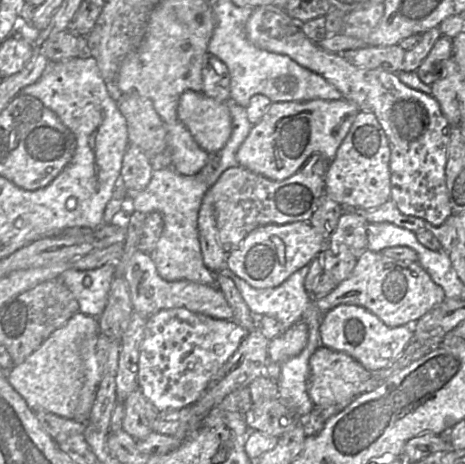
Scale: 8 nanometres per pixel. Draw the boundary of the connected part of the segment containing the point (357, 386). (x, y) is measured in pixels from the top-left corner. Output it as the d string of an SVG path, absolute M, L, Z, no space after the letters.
M320 346L309 359L308 395L314 404L330 405L352 401L358 395L375 389L381 383L373 373L365 369L357 360L344 352Z

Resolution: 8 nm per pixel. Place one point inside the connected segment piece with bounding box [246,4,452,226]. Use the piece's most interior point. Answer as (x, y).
(417, 131)

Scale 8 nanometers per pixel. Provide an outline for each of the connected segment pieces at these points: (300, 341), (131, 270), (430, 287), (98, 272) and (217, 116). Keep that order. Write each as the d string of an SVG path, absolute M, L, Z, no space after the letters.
M305 319L293 324L270 341L267 352L268 362L281 364L297 356L305 348L308 335L309 327Z
M139 249L128 260L123 278L128 285L134 312L145 317L150 317L161 310L184 308L214 319L232 320L233 318L233 311L217 286L208 286L189 280L166 281L159 276L152 256Z
M365 249L357 255L356 265L345 280L322 297L311 297L311 302L321 316L338 305L360 306L377 316L386 326L393 328L413 325L445 298L442 288L432 281L417 261L397 261Z
M108 262L92 270L69 269L58 278L78 301L79 312L98 319L106 307L115 270L115 262Z
M193 90L183 92L179 98L178 120L209 155L219 152L232 134L229 103Z

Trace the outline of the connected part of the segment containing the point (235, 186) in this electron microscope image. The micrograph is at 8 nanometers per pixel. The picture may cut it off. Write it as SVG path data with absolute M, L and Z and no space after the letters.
M313 155L295 174L283 181L270 180L241 166L225 170L205 193L211 195L218 240L223 250L229 253L252 230L261 226L309 222L324 193L329 164L320 155Z

